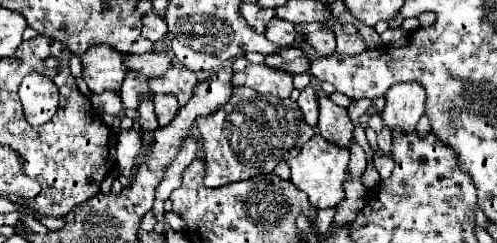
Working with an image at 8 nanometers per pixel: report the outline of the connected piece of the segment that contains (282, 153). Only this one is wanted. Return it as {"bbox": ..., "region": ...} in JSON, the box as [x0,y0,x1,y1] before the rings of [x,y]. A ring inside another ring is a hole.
{"bbox":[196,87,316,189],"region":[[[234,87],[228,105],[224,105],[220,113],[212,113],[212,117],[200,117],[196,125],[206,163],[204,185],[212,189],[272,173],[278,163],[286,163],[288,159],[296,157],[302,145],[316,135],[316,127],[310,127],[304,121],[296,101],[260,95],[252,89],[248,97],[246,87]]]}

